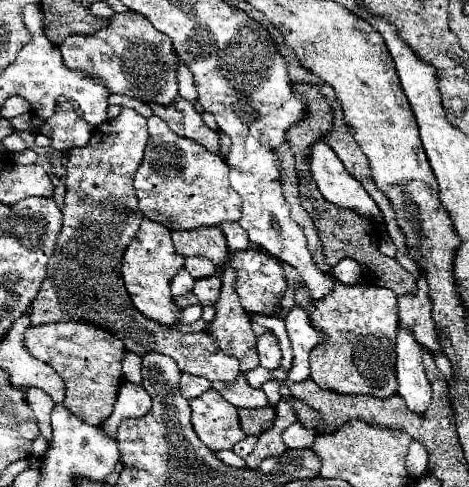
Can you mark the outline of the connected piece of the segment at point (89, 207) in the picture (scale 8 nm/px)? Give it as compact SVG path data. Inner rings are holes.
M123 106L115 120L107 120L93 130L89 144L69 148L63 228L47 264L47 278L43 280L43 286L29 310L31 326L61 320L97 324L121 338L125 348L137 356L161 352L173 358L181 372L209 380L233 382L237 378L239 364L233 356L227 356L221 348L217 348L209 330L183 334L173 326L157 324L133 308L125 290L121 260L143 218L133 188L133 174L143 160L145 144L147 120L135 110Z

